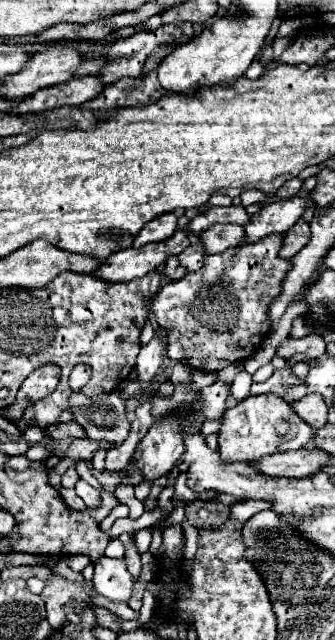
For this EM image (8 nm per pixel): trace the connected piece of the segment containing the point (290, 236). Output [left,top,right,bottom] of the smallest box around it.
[280,219,310,261]

